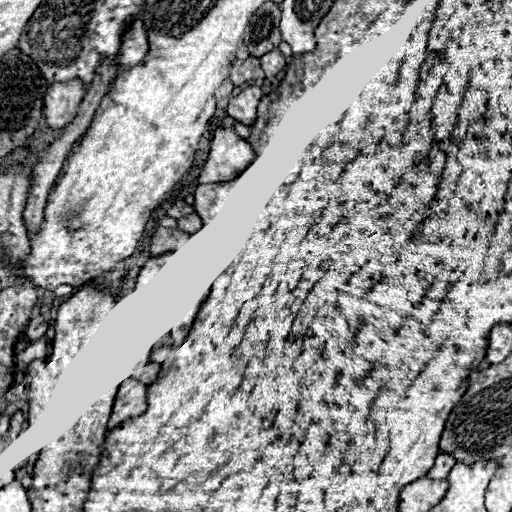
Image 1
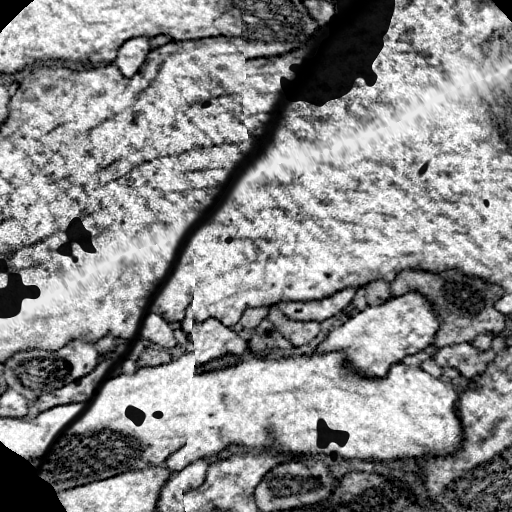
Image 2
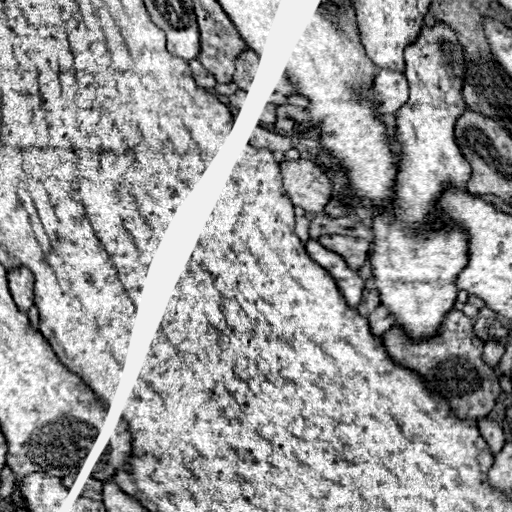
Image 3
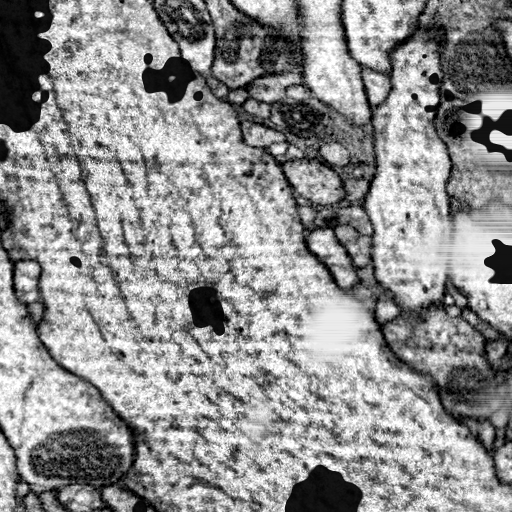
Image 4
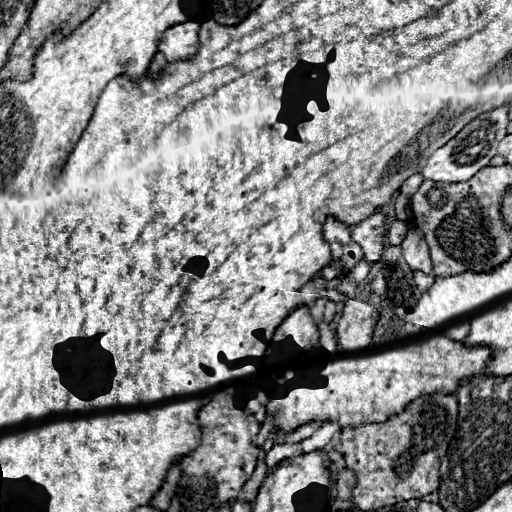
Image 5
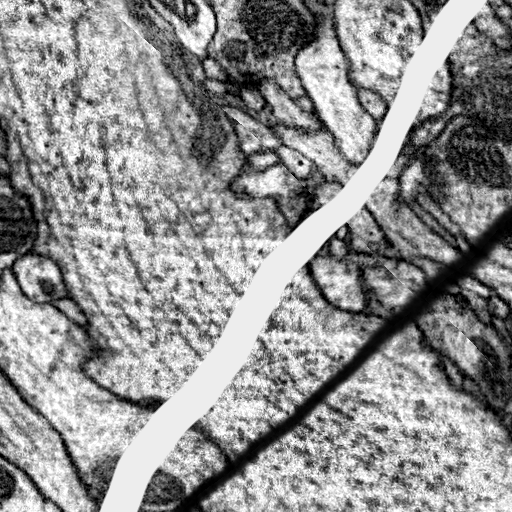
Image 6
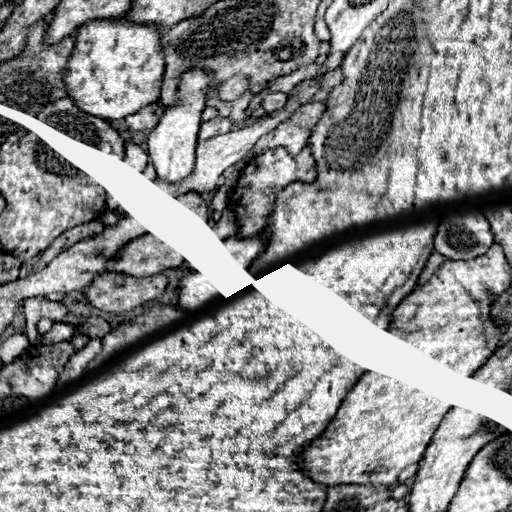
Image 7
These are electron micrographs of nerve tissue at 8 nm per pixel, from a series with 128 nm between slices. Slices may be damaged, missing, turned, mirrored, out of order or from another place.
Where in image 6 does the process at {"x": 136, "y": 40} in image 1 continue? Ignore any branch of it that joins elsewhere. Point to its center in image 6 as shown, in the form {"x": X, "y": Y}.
{"x": 373, "y": 103}

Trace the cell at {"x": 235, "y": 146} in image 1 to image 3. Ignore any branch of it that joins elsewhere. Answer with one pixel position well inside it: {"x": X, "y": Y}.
{"x": 306, "y": 188}

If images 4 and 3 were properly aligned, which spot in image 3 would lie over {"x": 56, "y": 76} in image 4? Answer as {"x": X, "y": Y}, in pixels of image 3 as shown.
{"x": 55, "y": 70}

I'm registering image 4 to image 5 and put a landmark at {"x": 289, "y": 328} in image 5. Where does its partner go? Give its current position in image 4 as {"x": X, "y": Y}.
{"x": 311, "y": 251}

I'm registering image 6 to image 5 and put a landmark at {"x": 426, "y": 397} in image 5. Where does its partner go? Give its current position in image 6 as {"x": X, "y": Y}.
{"x": 447, "y": 147}

